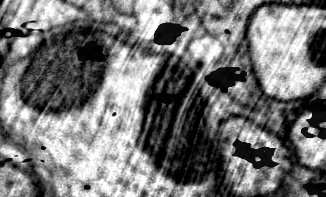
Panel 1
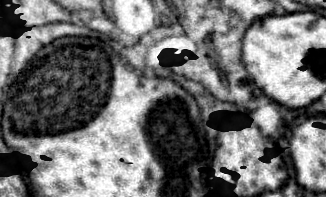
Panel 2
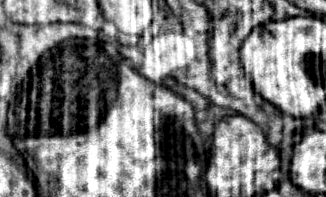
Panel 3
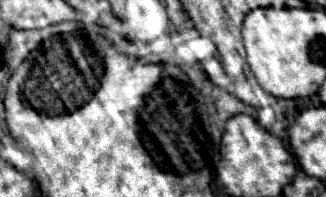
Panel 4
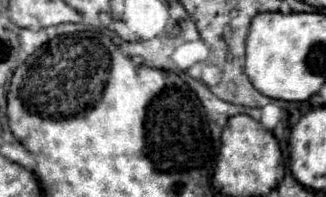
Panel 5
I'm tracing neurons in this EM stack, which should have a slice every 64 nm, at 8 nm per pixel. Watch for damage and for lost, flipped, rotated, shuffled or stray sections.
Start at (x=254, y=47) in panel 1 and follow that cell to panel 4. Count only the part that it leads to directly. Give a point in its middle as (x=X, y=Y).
(x=289, y=51)

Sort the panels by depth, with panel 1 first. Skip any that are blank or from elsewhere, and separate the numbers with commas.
1, 4, 5, 2, 3

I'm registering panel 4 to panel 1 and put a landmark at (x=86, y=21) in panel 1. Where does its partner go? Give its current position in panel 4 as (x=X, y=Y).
(x=83, y=21)

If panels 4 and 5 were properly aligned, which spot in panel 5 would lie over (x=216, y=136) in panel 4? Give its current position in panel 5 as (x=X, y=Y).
(x=218, y=135)

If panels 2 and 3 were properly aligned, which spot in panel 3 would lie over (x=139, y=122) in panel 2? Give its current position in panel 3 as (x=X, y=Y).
(x=139, y=125)

